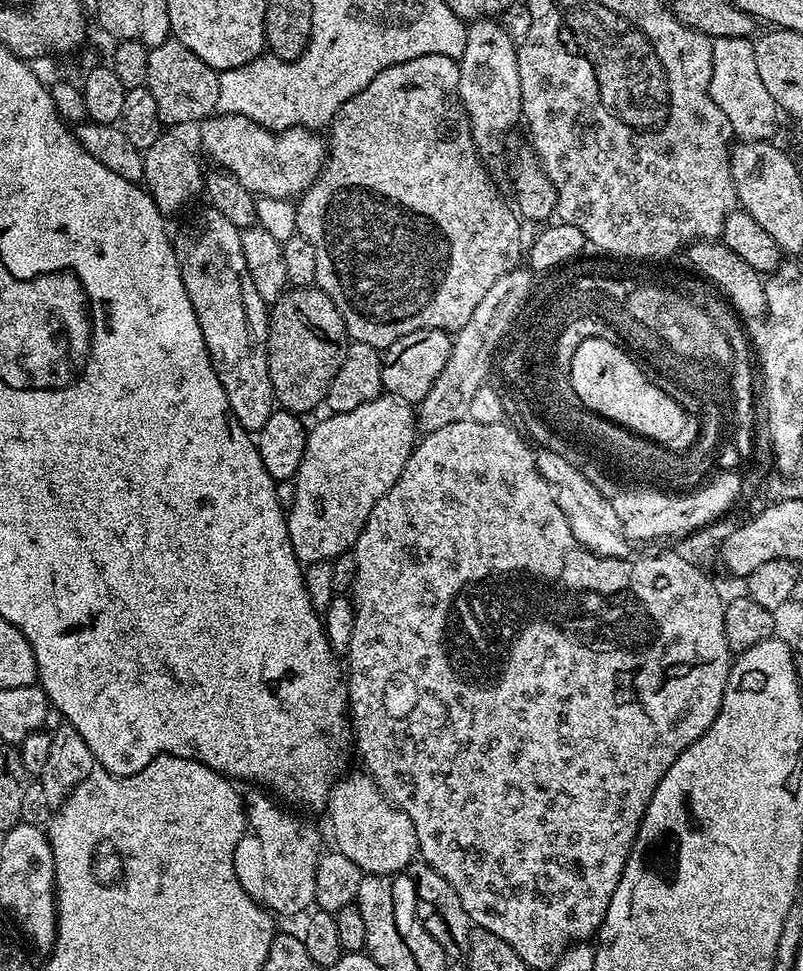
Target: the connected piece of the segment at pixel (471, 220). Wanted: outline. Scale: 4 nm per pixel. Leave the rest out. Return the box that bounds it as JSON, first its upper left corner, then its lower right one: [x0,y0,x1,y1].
[296,54,526,350]

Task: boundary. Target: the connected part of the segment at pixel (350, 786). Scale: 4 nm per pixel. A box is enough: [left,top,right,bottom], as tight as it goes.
[326,771,418,876]

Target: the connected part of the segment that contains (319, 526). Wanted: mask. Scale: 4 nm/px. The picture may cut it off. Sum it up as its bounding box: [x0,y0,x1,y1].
[286,394,418,565]

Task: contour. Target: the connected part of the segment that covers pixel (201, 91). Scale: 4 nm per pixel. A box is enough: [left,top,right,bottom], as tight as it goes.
[146,38,220,125]

